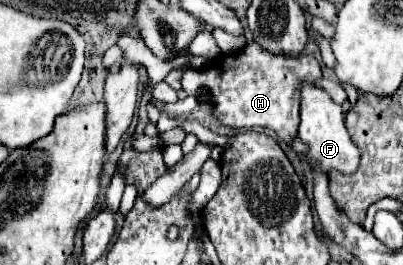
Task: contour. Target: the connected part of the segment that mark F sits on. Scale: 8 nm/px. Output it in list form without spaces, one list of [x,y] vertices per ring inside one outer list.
[[[303,86],[299,138],[301,138],[303,144],[307,144],[307,154],[305,156],[307,156],[309,164],[315,166],[325,176],[331,176],[331,172],[355,174],[355,170],[359,168],[361,150],[355,146],[355,142],[349,138],[349,134],[345,130],[343,110],[319,86]]]

